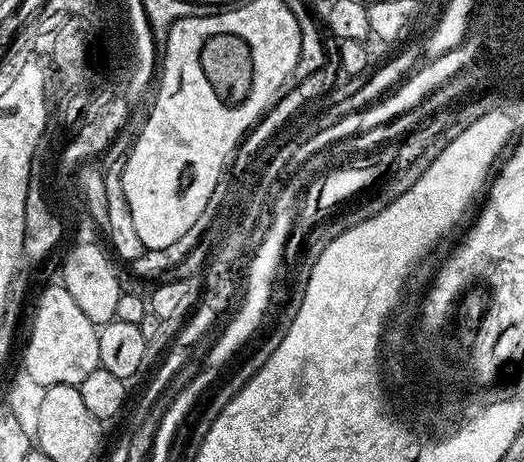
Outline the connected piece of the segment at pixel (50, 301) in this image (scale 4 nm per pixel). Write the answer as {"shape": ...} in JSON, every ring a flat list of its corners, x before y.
{"shape":[[64,284,49,285,41,293,37,301,37,314,33,317,33,330,29,333,29,342,25,345,25,365,23,371,34,380,35,384,42,387,50,385,75,385,80,386,91,371,95,371,101,364,99,359,99,332,98,326,94,325,87,315,79,308,79,303,71,299,71,291,65,289]]}

